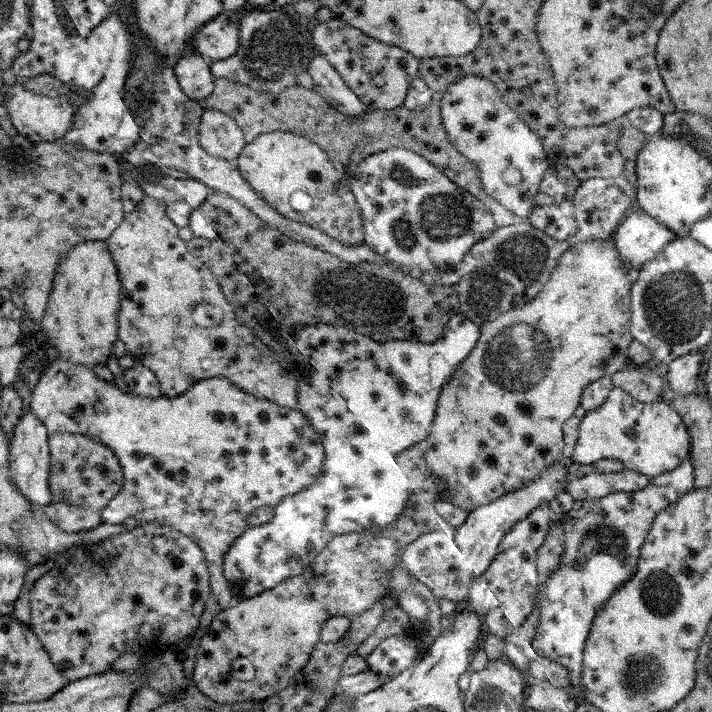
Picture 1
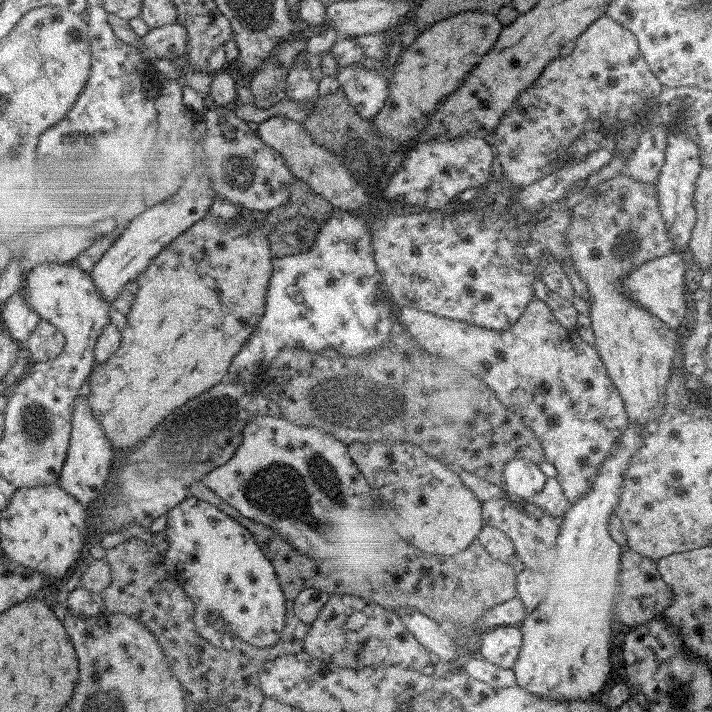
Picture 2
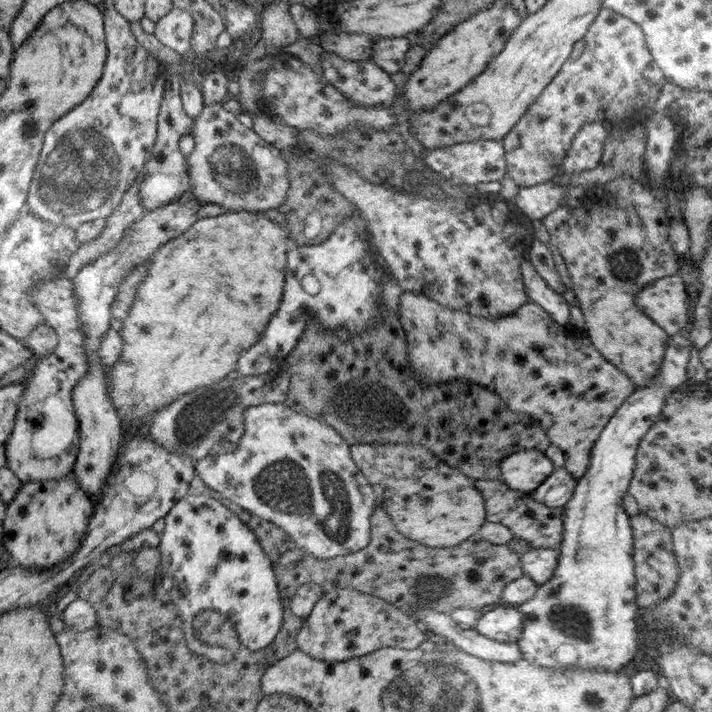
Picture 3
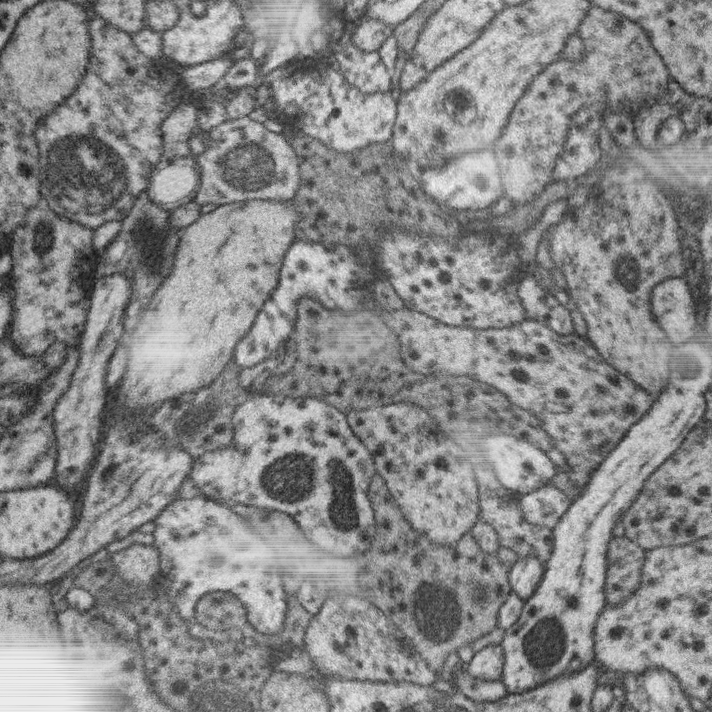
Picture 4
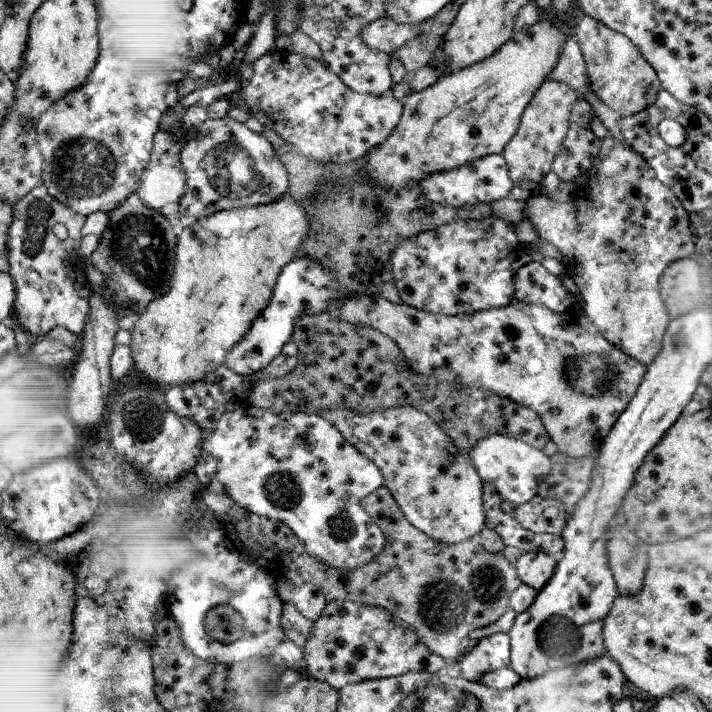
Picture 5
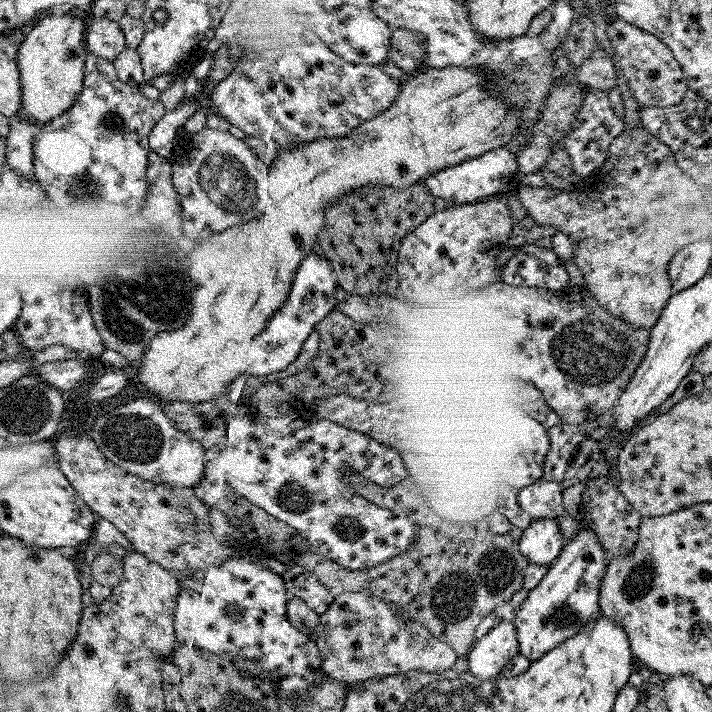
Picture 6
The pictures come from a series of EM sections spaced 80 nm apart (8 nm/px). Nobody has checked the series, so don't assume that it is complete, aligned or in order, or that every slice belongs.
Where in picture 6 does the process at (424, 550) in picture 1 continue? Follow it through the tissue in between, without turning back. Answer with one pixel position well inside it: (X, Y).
(227, 178)

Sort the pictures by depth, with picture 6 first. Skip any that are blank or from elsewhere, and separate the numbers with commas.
6, 5, 4, 3, 2, 1

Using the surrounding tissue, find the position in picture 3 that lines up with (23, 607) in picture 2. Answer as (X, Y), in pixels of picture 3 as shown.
(13, 626)

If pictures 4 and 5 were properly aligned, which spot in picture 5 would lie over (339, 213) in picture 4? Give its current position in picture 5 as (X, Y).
(331, 218)

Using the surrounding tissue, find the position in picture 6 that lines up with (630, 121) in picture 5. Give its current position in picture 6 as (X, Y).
(652, 116)

